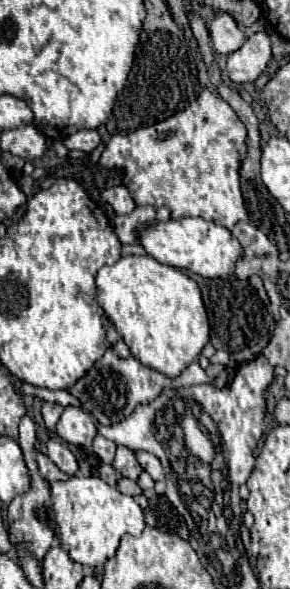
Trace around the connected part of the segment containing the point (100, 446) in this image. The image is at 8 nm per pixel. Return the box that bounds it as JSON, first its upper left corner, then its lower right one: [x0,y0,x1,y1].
[93,433,117,463]

